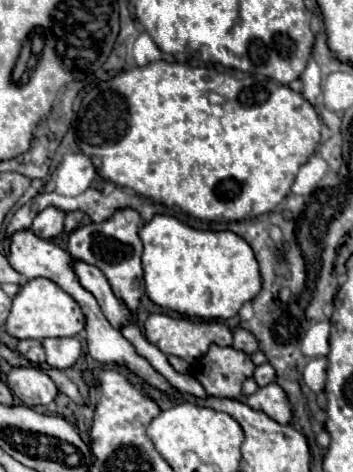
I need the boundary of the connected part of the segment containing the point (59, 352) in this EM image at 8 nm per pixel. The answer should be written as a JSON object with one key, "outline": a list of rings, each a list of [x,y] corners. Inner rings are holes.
{"outline":[[[44,339],[42,341],[46,351],[46,363],[54,369],[70,369],[76,365],[78,357],[82,355],[82,345],[78,339]]]}

